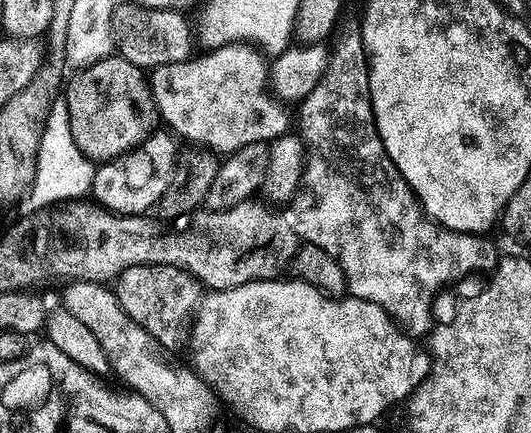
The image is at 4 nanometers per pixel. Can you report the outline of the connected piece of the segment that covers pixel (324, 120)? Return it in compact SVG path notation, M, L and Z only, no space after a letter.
M354 33L338 48L333 48L324 77L320 77L316 89L312 89L312 93L308 93L301 102L300 134L306 140L308 156L302 183L292 200L292 207L298 210L296 230L306 243L324 249L324 253L331 255L340 269L344 269L346 285L353 298L380 305L415 336L425 336L435 322L430 312L434 307L434 298L449 283L465 275L474 275L477 271L493 272L498 266L500 255L494 252L489 238L450 231L426 218L425 211L418 203L418 196L402 180L402 175L396 165L392 165L380 141L370 104L369 76L370 66L366 60L362 36Z

